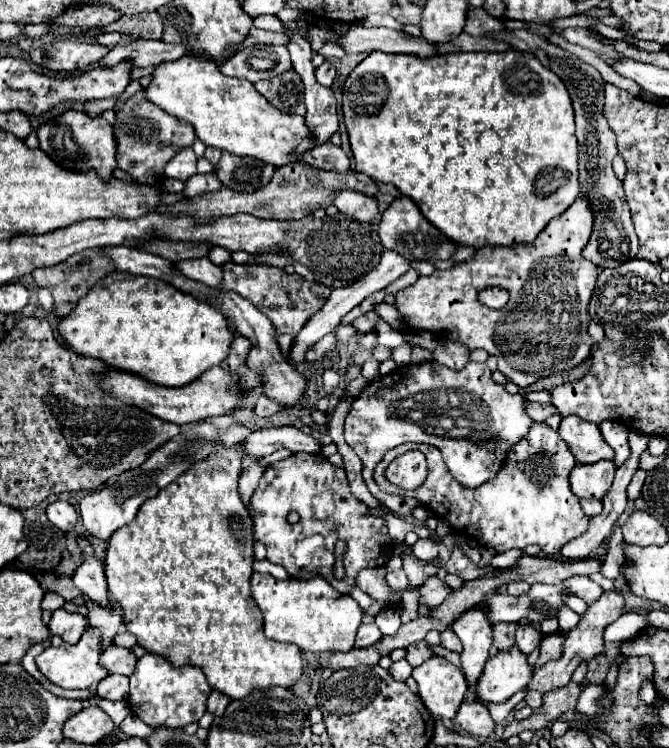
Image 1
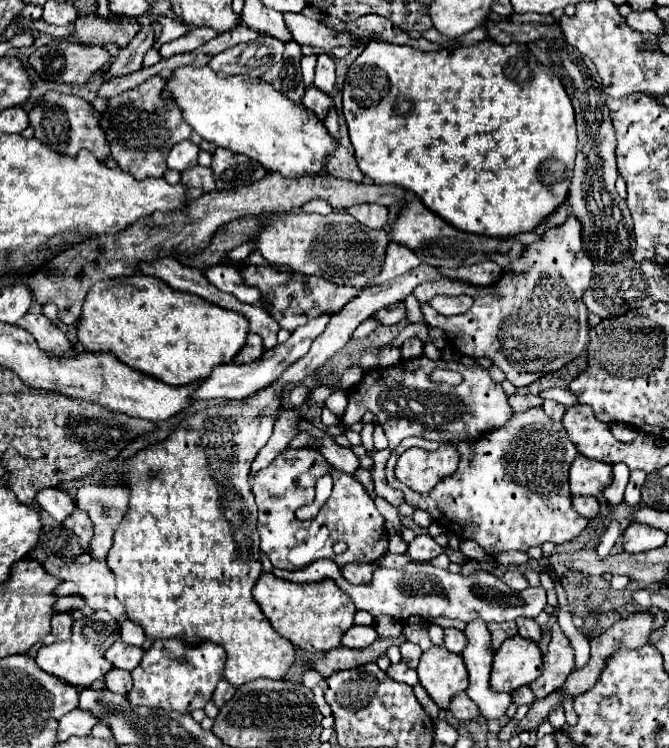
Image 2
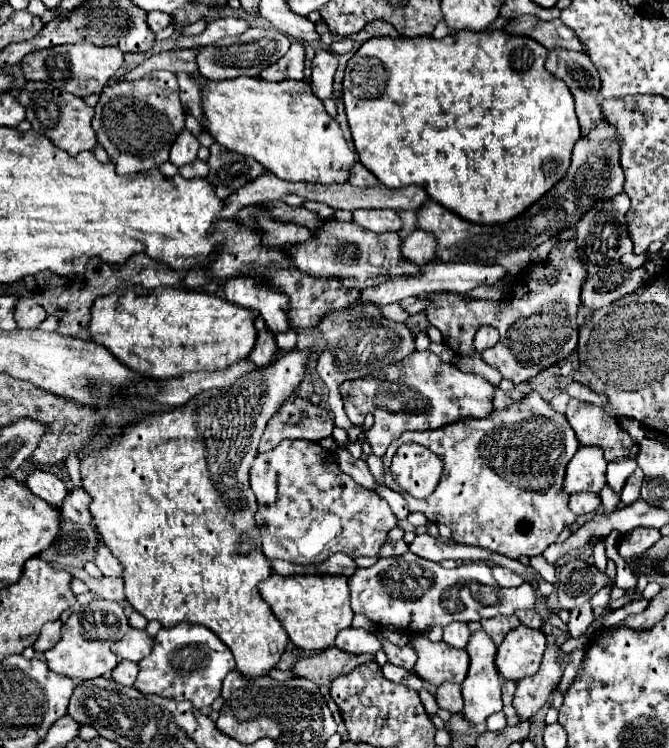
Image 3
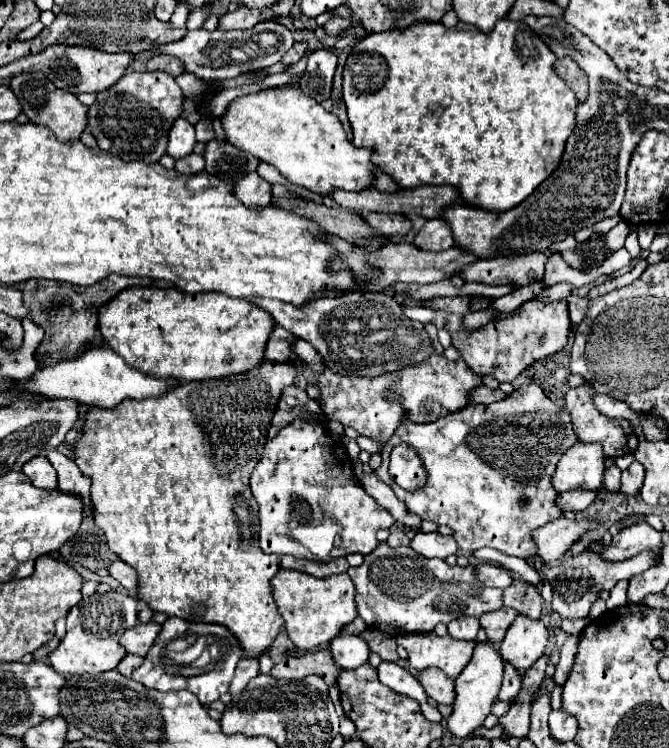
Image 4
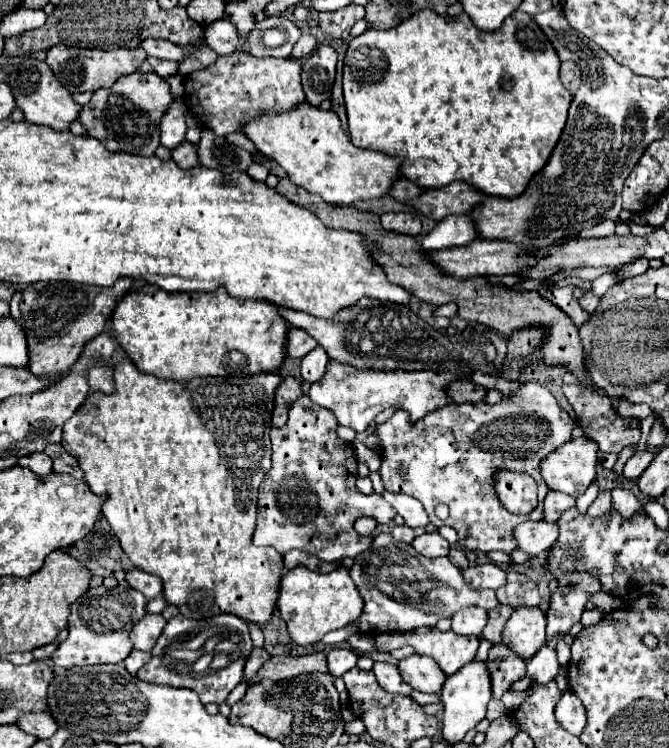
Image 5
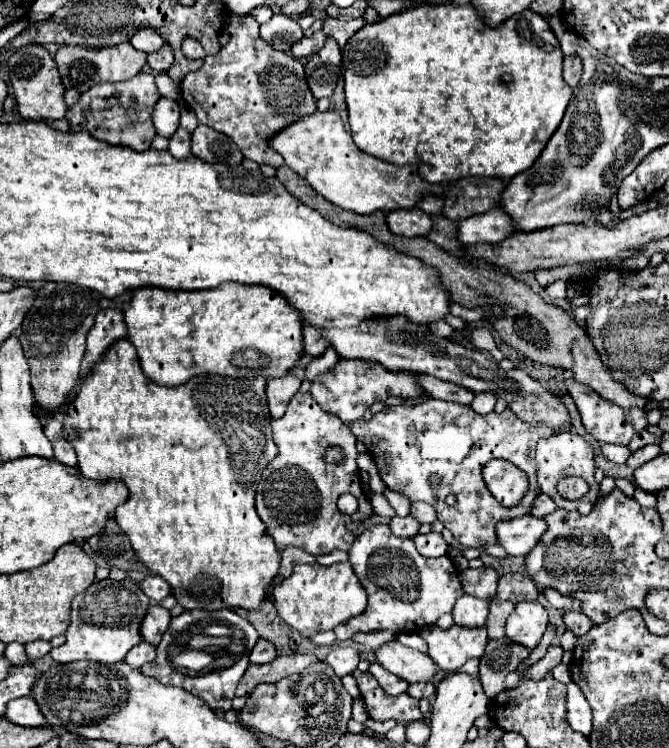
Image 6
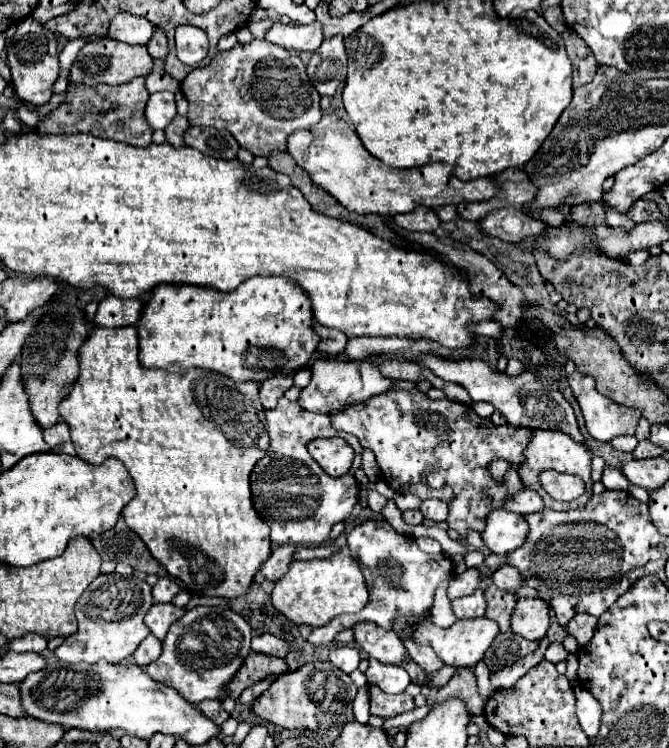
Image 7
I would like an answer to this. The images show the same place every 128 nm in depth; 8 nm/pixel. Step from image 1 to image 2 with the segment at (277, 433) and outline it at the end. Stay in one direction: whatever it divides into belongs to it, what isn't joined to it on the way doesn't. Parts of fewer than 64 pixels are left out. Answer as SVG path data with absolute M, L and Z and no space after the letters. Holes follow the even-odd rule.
M318 438L318 446L314 446L320 454L324 454L324 458L334 466L340 468L342 472L354 474L354 470L358 468L358 456L350 450L350 448L342 448L338 446L332 438Z

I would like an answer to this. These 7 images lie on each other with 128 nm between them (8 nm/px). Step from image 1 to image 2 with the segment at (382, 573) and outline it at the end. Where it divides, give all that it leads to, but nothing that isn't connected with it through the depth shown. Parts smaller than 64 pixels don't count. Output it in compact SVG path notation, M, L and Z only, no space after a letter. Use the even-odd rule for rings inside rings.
M346 564L342 568L342 576L350 584L370 584L374 570L376 570L374 564Z

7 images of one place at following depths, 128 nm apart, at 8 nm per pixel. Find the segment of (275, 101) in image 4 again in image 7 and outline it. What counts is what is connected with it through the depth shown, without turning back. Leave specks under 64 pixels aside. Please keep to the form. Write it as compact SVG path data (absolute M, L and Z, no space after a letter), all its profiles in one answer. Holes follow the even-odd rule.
M324 114L318 124L292 132L288 136L288 154L302 170L308 172L316 188L326 190L346 210L358 214L396 216L412 212L416 204L428 208L442 204L462 204L468 200L488 200L488 196L496 192L496 184L492 184L490 178L462 182L450 174L452 166L448 164L428 164L406 170L386 166L378 158L370 156L348 122L334 114Z

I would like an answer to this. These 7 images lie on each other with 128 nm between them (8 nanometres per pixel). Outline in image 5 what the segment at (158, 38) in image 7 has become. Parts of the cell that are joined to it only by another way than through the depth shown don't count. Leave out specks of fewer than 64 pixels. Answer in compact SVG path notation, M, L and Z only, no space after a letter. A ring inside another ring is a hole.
M148 58L152 70L162 76L162 78L168 78L168 76L174 76L178 72L178 64L176 62L168 62L168 60L158 60L158 58Z

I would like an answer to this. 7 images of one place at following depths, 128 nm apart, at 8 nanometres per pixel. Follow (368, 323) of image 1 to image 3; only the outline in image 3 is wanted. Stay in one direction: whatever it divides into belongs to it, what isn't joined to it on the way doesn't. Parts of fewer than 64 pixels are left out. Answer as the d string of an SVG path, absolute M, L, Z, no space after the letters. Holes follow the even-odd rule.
M404 298L404 300L400 302L400 306L402 306L410 316L422 312L428 304L430 304L430 302L428 302L426 298L422 298L422 300L420 300L420 298Z

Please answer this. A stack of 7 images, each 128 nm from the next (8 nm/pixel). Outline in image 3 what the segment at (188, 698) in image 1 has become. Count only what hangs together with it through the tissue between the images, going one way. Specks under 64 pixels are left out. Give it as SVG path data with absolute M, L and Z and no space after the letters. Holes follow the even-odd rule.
M178 624L166 632L182 632L182 642L190 642L190 646L186 648L204 648L206 652L206 660L204 662L198 662L198 668L194 670L194 664L192 668L188 670L178 670L178 668L172 668L172 648L166 648L162 642L154 642L154 648L150 652L150 656L146 656L138 666L140 666L140 672L138 672L138 678L136 678L136 684L134 688L144 692L144 694L156 694L156 696L162 696L162 698L174 698L174 700L190 700L196 708L204 708L204 706L210 706L218 696L220 696L220 686L222 686L222 680L224 676L234 670L234 656L232 652L228 650L228 646L218 640L218 636L204 628L204 626L188 626L188 624Z

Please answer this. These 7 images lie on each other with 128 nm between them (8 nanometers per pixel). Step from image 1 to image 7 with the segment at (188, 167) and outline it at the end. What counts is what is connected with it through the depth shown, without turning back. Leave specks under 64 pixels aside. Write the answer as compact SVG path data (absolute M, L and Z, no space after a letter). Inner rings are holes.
M154 92L146 104L146 120L154 130L164 130L176 116L172 92Z

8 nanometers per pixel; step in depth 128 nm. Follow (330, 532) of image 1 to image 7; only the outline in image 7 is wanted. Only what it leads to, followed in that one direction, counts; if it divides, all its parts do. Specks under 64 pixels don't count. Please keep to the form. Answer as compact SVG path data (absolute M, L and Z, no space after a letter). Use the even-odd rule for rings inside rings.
M282 398L274 410L266 410L268 434L270 434L270 450L266 458L262 458L252 476L252 500L260 518L272 528L274 544L298 544L298 546L322 546L330 538L330 530L336 522L342 522L350 516L352 508L358 502L358 482L354 478L354 470L360 468L362 446L356 436L338 432L330 424L330 416L314 414L304 410L298 402L290 402ZM340 436L344 440L352 440L354 462L348 470L348 476L330 478L318 462L308 452L308 442L316 438L332 438Z

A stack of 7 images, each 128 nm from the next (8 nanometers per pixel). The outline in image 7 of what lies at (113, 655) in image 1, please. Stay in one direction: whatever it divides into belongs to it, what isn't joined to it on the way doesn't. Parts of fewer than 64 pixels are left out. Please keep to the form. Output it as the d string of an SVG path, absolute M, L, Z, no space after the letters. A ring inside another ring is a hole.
M154 604L146 618L144 618L144 624L150 628L150 632L158 638L158 640L164 640L168 628L172 622L176 622L180 616L184 616L184 608L176 608L174 604Z

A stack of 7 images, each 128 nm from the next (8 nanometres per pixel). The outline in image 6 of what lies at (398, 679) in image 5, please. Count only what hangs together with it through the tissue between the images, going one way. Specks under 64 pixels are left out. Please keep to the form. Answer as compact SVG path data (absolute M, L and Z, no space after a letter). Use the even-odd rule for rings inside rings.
M374 662L374 664L370 666L370 674L372 674L372 676L378 680L378 684L380 684L388 694L392 694L392 696L402 694L402 692L408 690L408 682L404 682L404 680L400 680L398 676L394 676L392 672L384 670L378 662Z

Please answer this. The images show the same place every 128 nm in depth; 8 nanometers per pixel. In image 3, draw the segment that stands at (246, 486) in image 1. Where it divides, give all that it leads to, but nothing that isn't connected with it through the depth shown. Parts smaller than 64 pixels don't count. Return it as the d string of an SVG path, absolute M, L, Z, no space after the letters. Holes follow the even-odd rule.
M288 398L280 412L268 422L258 452L268 452L282 440L322 440L332 434L332 420L326 410L304 398Z

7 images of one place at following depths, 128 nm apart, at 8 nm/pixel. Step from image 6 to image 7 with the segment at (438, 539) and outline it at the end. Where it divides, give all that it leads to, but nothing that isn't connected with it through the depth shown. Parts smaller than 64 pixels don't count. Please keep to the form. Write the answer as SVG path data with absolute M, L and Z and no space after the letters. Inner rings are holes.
M418 538L416 544L418 544L418 548L420 548L422 552L428 552L428 554L438 554L438 552L442 552L440 544L438 544L436 540L432 540L432 538Z

